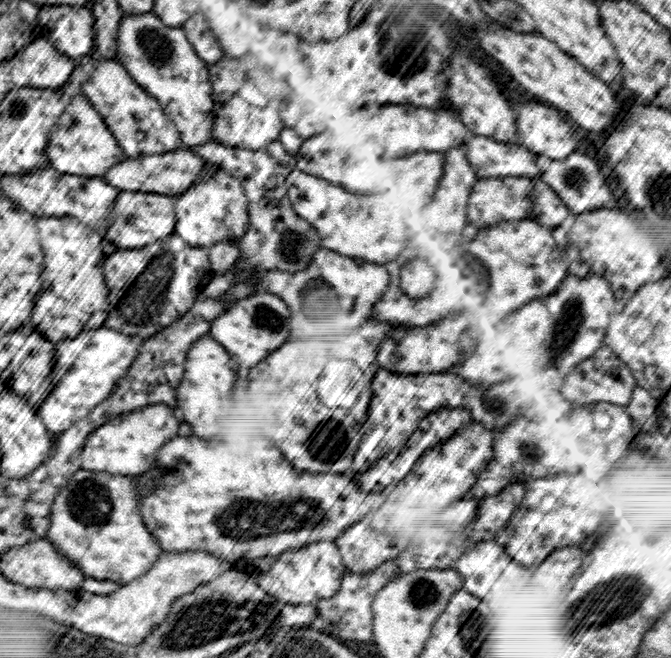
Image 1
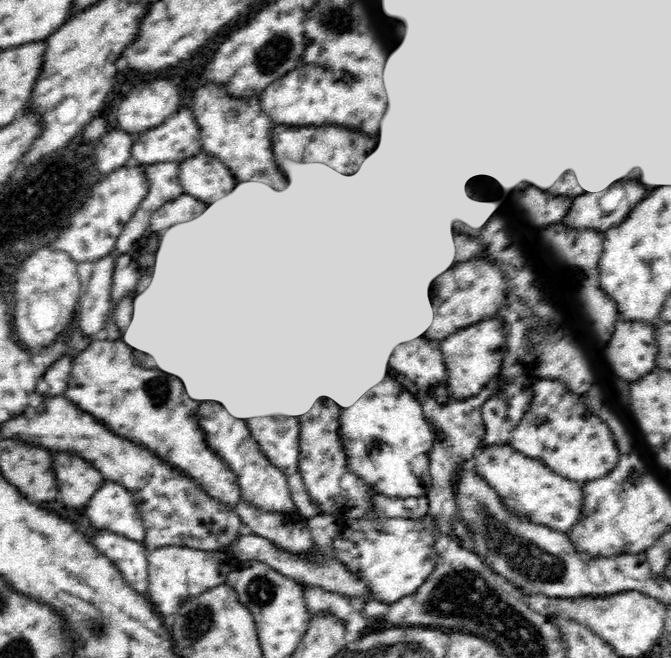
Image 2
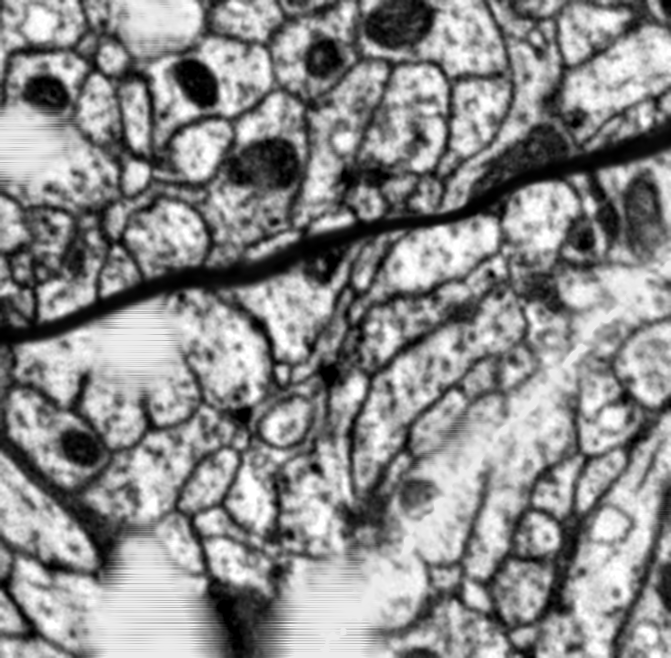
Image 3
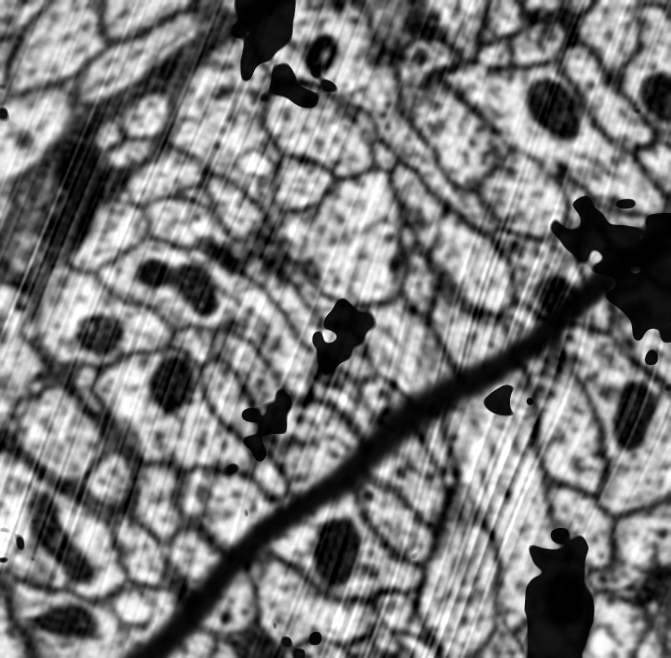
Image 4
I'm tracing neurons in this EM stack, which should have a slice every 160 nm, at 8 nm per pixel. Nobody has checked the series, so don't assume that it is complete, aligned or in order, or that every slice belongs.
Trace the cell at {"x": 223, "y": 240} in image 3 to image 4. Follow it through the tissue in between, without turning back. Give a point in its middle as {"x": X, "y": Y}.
{"x": 547, "y": 276}

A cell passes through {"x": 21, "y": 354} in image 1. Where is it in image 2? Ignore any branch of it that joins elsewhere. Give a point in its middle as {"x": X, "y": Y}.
{"x": 632, "y": 354}

